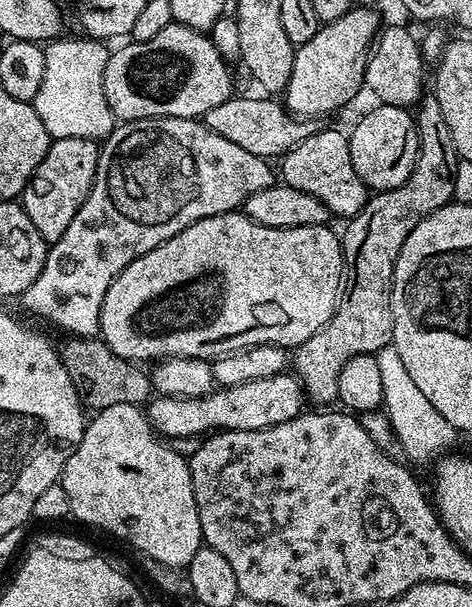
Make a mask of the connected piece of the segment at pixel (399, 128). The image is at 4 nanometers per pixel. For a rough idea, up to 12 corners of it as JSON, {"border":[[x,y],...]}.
{"border":[[378,104],[348,135],[367,189],[412,174],[418,125],[407,109]]}

